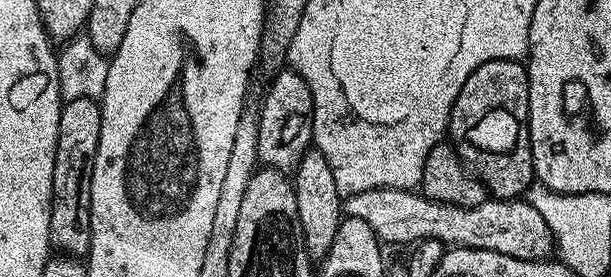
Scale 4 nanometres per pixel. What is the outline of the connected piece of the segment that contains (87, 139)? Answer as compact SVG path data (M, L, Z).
M73 98L66 101L59 109L49 230L52 245L60 253L76 258L86 257L91 250L91 175L100 142L100 101L89 98Z

